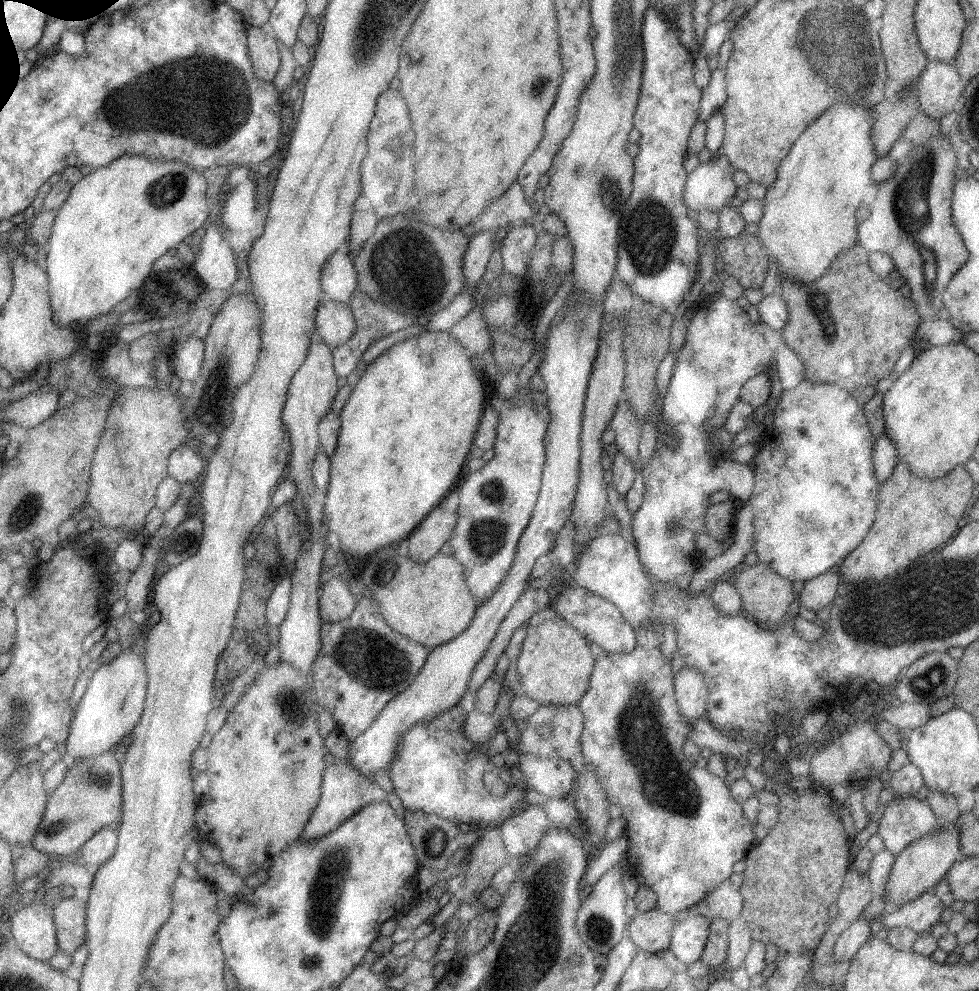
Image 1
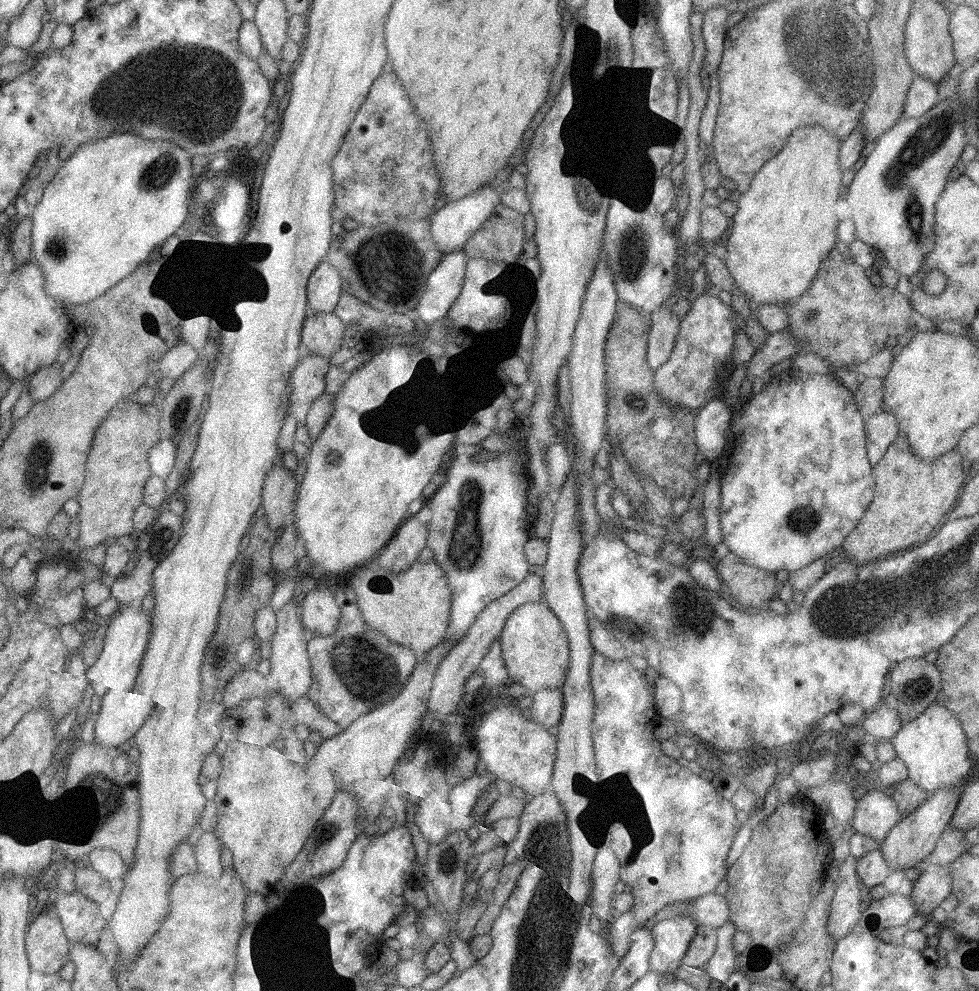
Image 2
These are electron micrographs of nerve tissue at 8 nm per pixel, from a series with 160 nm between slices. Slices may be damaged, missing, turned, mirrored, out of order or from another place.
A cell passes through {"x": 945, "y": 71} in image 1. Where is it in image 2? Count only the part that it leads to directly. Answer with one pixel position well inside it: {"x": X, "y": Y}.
{"x": 924, "y": 95}

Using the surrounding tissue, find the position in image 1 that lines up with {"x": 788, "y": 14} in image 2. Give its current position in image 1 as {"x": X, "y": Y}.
{"x": 800, "y": 20}

